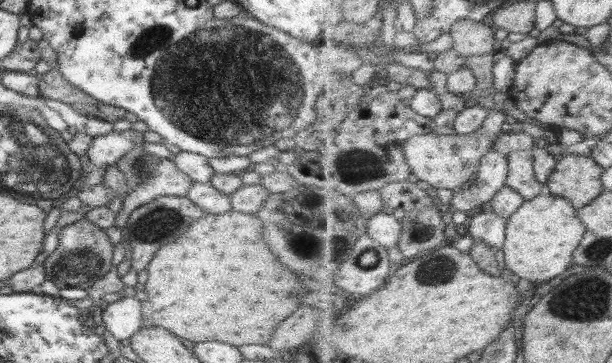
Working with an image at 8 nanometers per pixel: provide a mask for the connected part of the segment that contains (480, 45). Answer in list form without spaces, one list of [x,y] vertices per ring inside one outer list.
[[[463,19],[455,23],[450,30],[453,48],[464,57],[475,55],[491,55],[495,52],[497,39],[495,28],[471,19]]]

